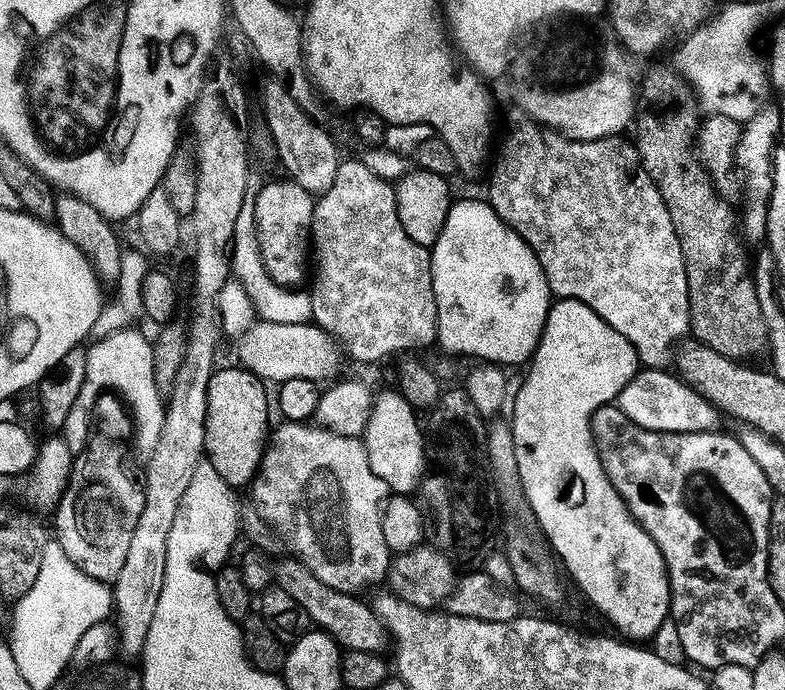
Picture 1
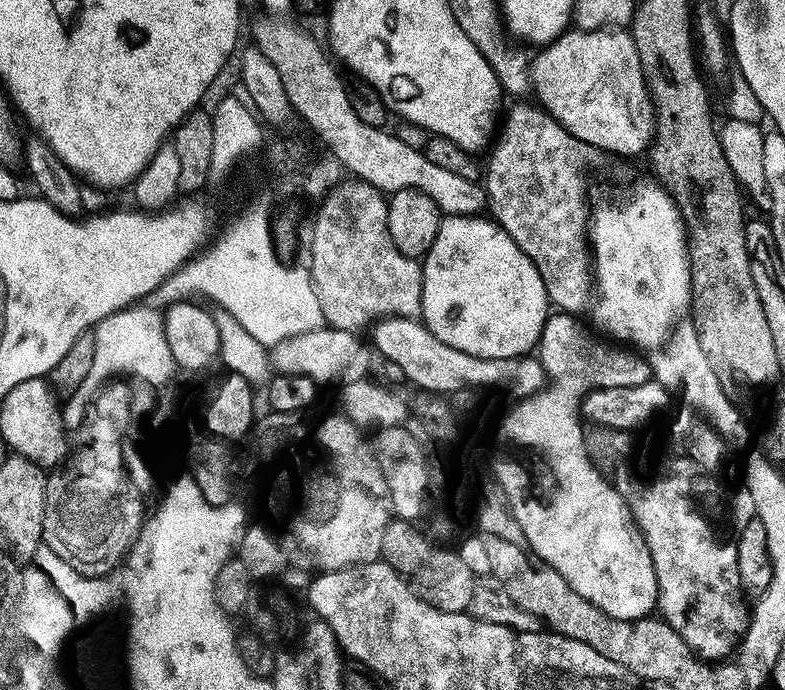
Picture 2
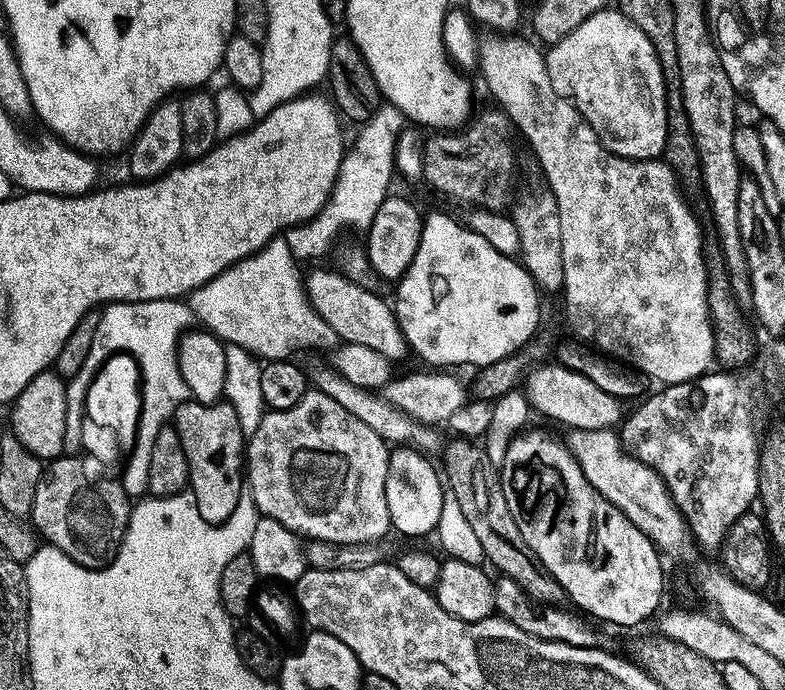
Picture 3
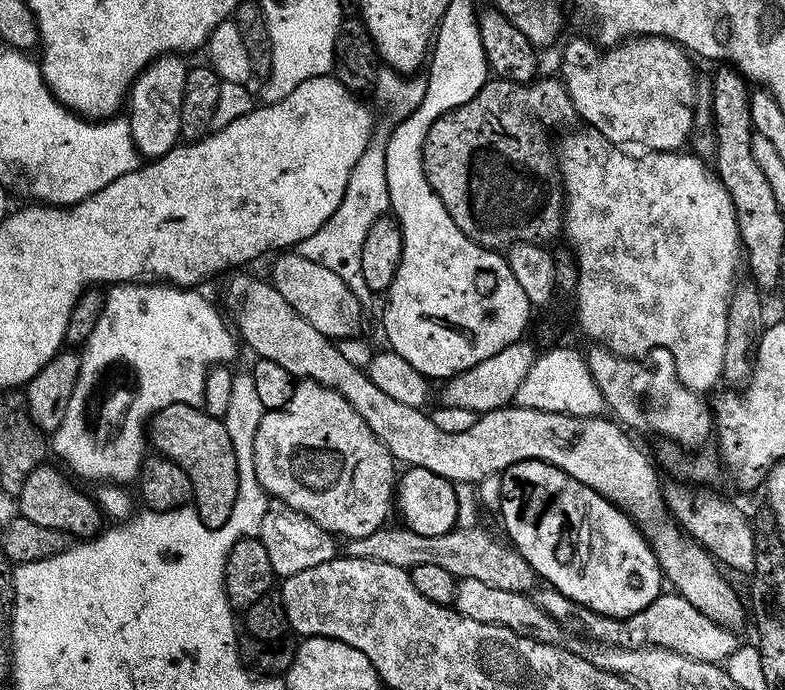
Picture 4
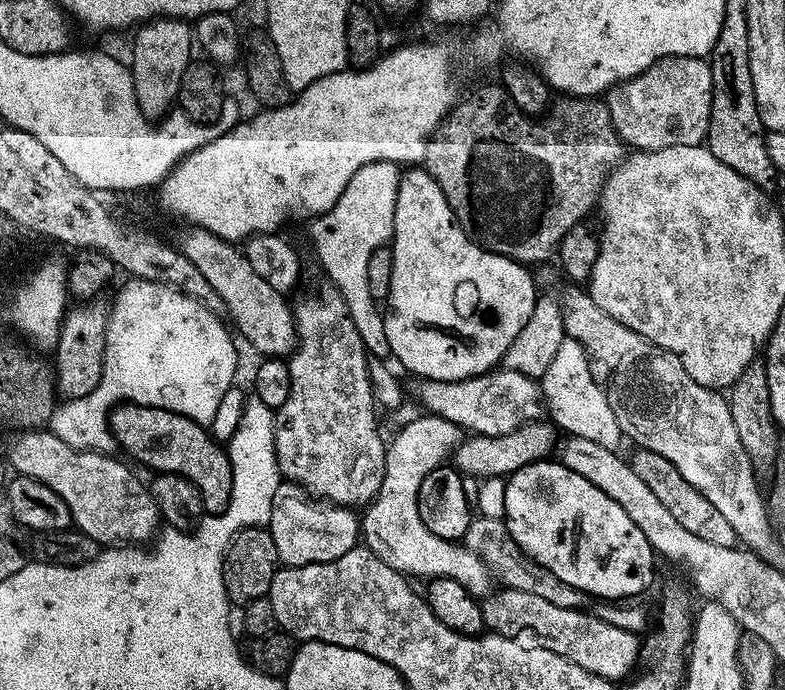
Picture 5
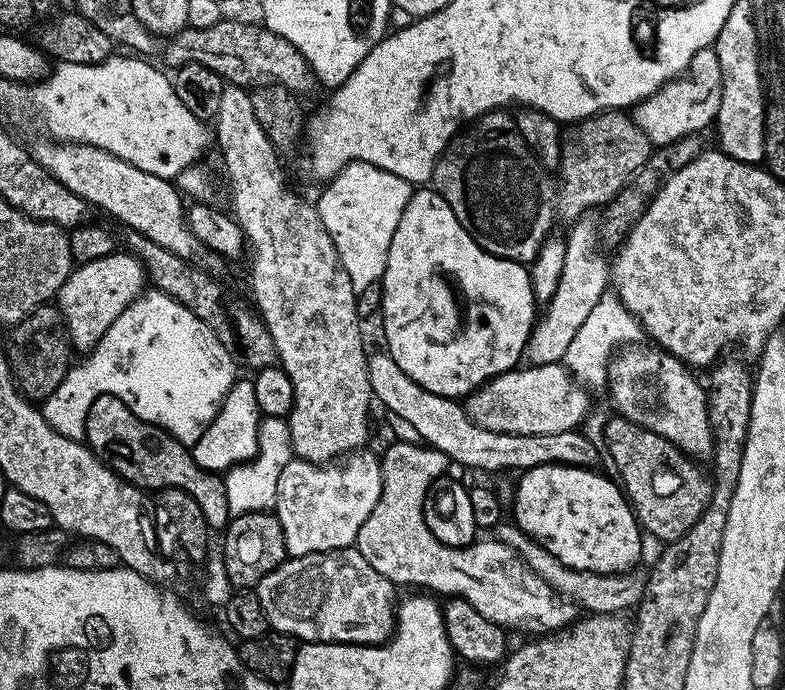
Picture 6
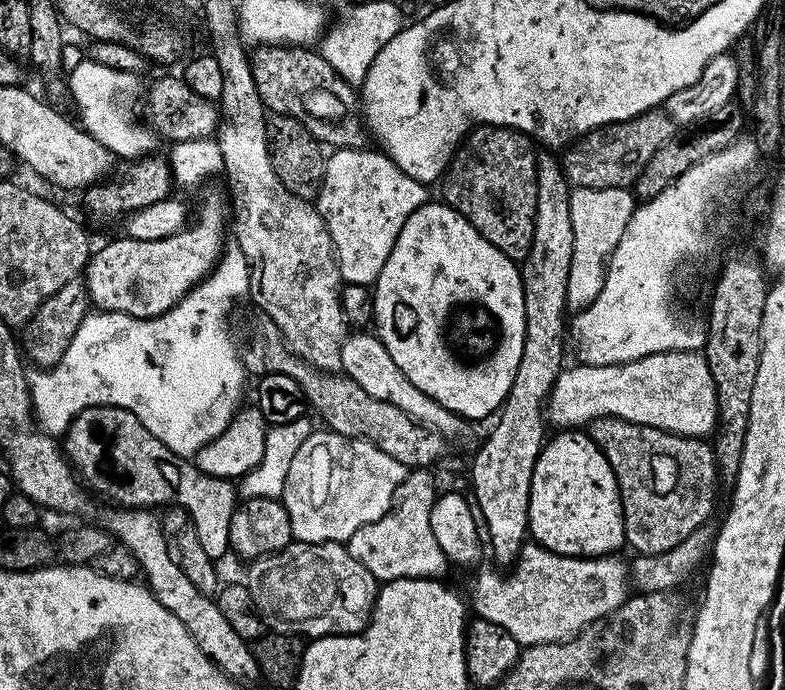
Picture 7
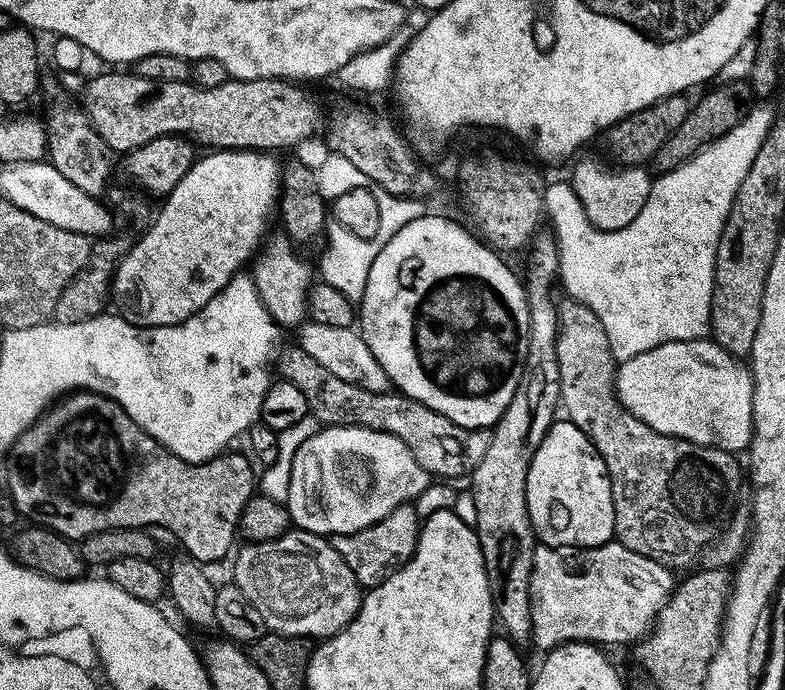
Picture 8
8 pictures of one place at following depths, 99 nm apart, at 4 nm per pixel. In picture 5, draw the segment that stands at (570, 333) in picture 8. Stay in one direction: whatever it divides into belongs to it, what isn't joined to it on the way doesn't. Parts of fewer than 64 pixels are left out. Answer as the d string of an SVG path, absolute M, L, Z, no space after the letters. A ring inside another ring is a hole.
M645 448L633 453L633 456L630 456L630 463L634 474L638 474L638 478L642 478L646 486L650 486L650 490L654 490L658 502L662 502L662 506L666 506L666 510L670 510L670 514L674 514L674 518L682 522L682 526L686 526L690 533L717 546L737 547L738 539L734 526L730 526L730 522L726 522L726 517L718 510L714 510L714 506L710 506L710 502L706 502L706 498L702 498L702 494L698 494L698 490L694 490L694 486L690 486L686 478L682 478L682 474L678 474L678 470L674 470L674 466L666 462L666 458L662 458L662 454L654 454Z

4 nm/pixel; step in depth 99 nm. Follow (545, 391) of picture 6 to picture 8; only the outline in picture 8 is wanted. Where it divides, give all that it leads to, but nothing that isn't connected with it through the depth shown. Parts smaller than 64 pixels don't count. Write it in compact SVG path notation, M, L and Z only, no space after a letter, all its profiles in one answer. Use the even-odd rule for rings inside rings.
M711 338L666 342L662 346L654 346L654 350L619 361L616 396L621 406L634 414L634 418L662 434L740 454L752 442L752 373L740 364L743 363L737 357L730 355Z

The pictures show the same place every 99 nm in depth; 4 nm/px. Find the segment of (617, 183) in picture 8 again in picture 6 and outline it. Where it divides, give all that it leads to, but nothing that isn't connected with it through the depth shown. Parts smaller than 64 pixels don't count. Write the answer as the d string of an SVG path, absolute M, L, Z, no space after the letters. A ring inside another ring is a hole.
M581 218L575 221L569 227L572 229L566 232L566 263L562 265L562 278L558 278L558 290L554 290L554 298L550 298L543 305L536 323L532 325L532 332L528 336L528 345L524 348L524 356L529 365L561 363L566 349L570 347L570 341L574 339L574 334L578 334L582 322L586 322L586 318L590 318L590 310L594 310L594 306L598 306L598 302L609 291L610 264L600 246L597 221L588 219L592 218Z

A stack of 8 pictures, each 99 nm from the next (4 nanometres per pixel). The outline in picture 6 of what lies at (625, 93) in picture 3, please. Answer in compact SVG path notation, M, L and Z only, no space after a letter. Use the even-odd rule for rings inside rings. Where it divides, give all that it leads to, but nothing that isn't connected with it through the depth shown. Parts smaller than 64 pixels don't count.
M715 47L703 48L693 54L683 76L663 84L657 92L635 105L630 115L648 141L659 146L703 133L703 128L707 124L709 127L716 119L718 102L722 102L722 65L718 62Z

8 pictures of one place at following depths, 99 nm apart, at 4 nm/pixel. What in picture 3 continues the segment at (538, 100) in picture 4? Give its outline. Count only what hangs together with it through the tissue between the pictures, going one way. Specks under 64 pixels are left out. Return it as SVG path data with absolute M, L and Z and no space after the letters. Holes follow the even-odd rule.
M499 107L477 111L462 128L440 130L423 141L422 176L444 196L461 200L472 208L486 208L503 213L509 207L512 175L516 164L512 161L512 129L514 124Z

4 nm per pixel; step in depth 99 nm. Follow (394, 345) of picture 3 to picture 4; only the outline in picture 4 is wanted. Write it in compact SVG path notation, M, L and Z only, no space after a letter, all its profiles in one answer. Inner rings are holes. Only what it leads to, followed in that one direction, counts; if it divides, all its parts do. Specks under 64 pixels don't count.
M284 250L275 257L272 264L272 276L270 282L318 330L323 336L337 338L336 336L352 336L360 328L360 323L364 320L362 301L355 296L334 274L334 270L326 270L326 266L318 266L318 262L310 262L310 258L302 258L299 251Z

